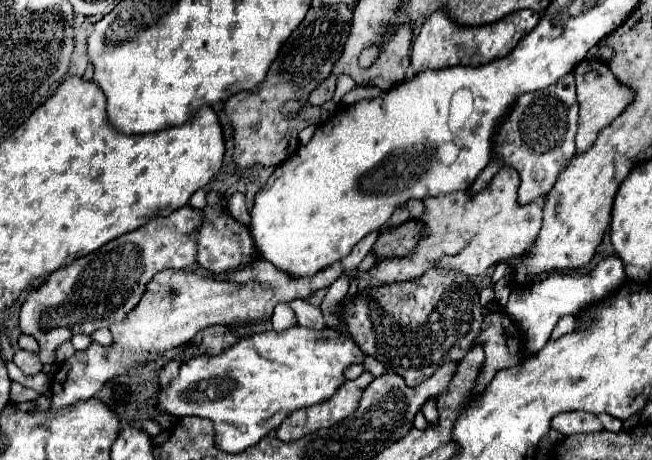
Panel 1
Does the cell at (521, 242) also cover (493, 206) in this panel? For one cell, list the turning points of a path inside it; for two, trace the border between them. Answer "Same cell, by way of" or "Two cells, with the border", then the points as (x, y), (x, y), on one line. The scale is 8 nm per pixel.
Same cell, by way of (482, 222), (488, 212)

